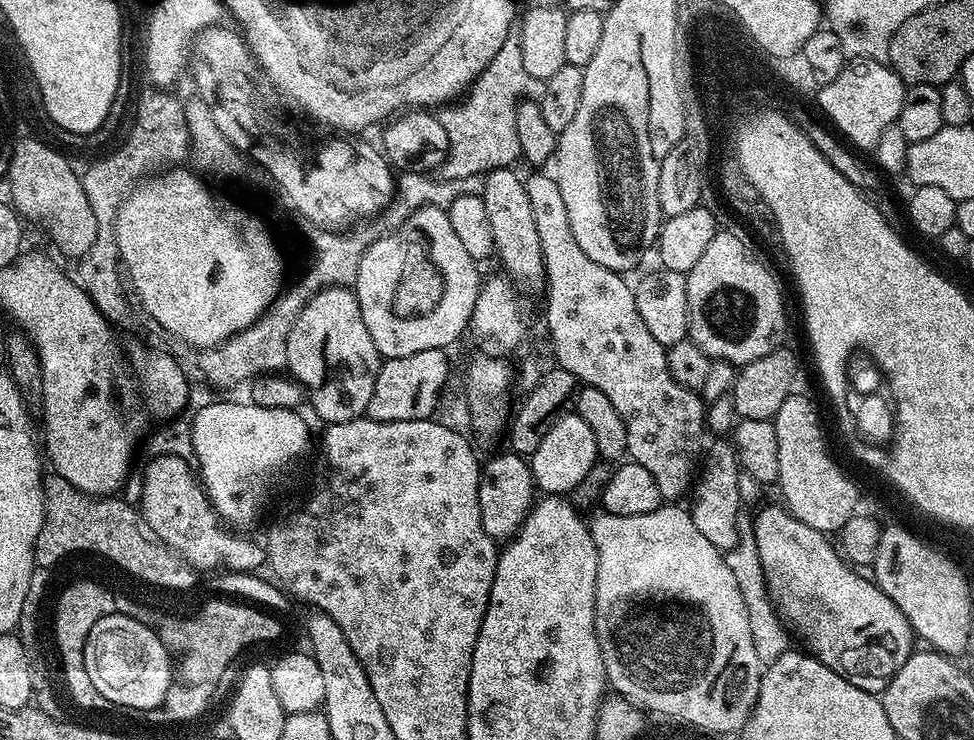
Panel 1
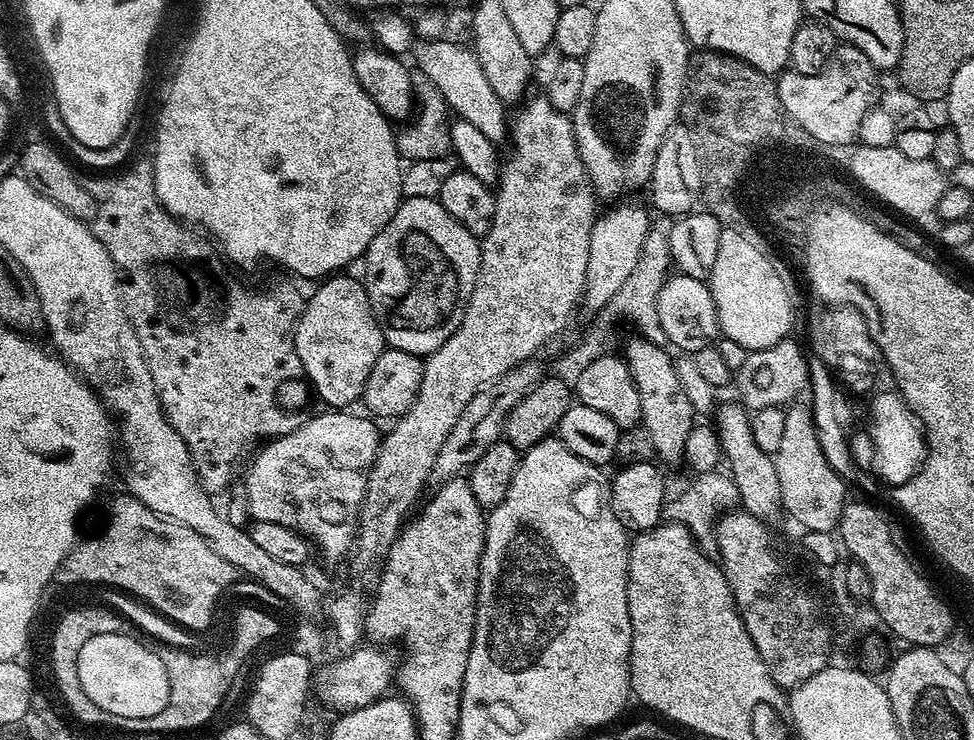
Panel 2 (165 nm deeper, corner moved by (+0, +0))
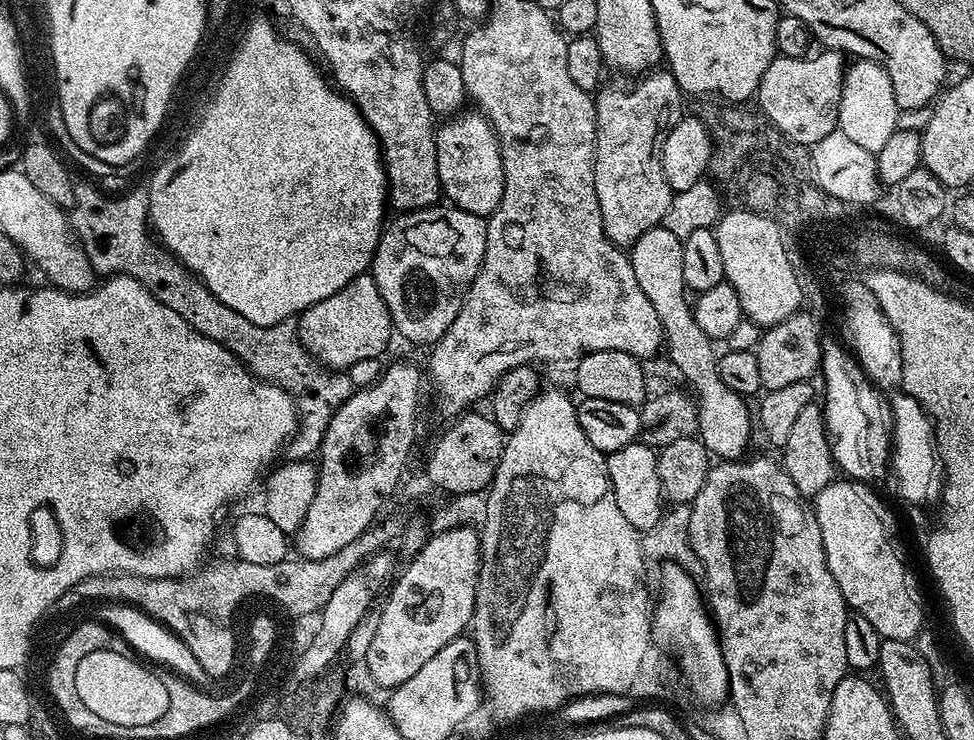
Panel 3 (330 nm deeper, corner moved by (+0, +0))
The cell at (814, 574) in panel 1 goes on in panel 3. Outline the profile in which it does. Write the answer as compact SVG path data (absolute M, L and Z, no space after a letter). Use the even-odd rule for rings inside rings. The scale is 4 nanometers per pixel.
M659 227L646 230L638 242L630 246L630 259L634 278L638 278L638 286L642 286L642 294L650 298L650 306L654 306L658 318L664 327L666 337L666 352L672 359L672 364L684 375L687 387L694 393L700 409L700 426L698 439L708 447L713 457L725 460L739 460L748 448L748 439L754 432L754 416L748 412L749 401L739 396L718 374L717 349L714 342L704 333L702 326L692 313L690 290L684 285L682 278L682 246L684 241L679 231ZM689 296L689 300L688 300ZM692 388L693 389L692 389ZM696 391L696 392L695 392Z

